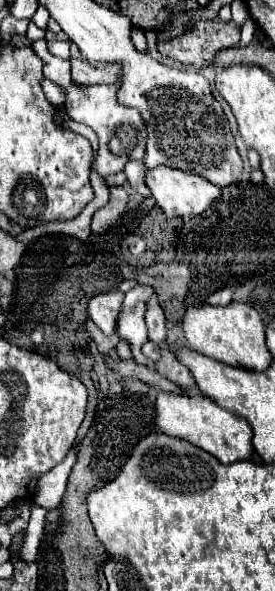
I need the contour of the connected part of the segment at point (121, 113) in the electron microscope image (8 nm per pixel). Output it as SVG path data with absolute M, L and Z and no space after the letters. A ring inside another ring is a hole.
M36 40L32 44L32 48L36 50L36 54L44 62L44 76L64 90L64 94L66 94L64 108L66 108L68 116L74 122L82 122L96 132L96 136L98 136L98 156L94 160L94 170L102 178L108 178L108 176L124 170L124 164L128 162L128 156L142 160L144 154L146 154L144 152L146 150L146 126L144 126L144 122L142 122L142 118L136 110L120 106L116 102L116 84L112 84L112 86L106 86L106 84L78 86L70 78L70 62L58 58L58 56L52 56L46 48L46 40Z

